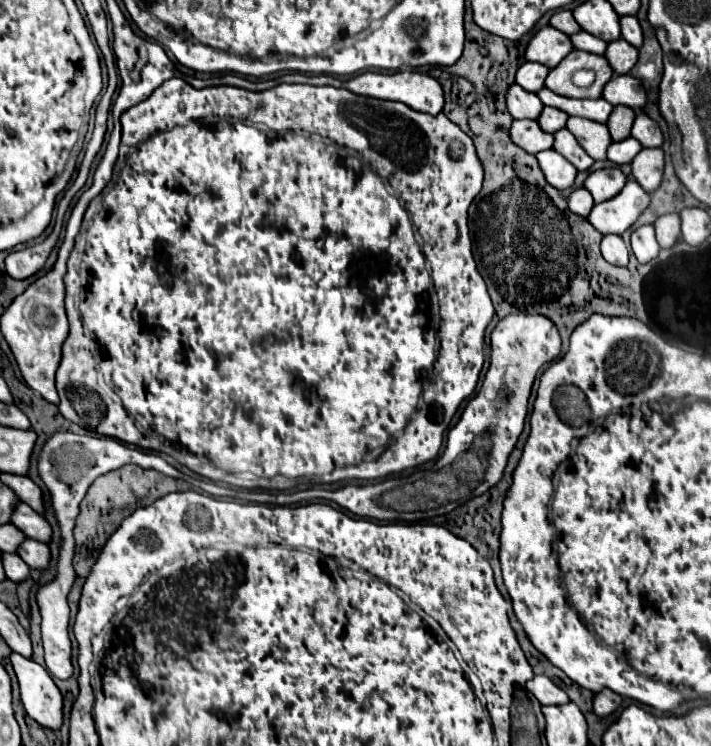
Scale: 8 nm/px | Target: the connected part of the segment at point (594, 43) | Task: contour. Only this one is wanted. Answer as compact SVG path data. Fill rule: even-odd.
M579 31L579 33L571 35L571 43L573 43L575 49L589 51L589 53L595 53L595 55L603 55L605 49L607 49L605 41L601 41L599 37L595 37L591 33L585 33L585 31Z

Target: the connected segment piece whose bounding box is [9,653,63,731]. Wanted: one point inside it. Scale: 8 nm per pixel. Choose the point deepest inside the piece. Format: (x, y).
(42, 701)

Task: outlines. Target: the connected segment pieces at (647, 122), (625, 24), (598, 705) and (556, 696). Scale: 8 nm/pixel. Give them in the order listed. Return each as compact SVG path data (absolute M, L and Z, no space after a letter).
M645 113L637 115L633 129L631 129L631 137L637 139L643 147L661 147L663 145L663 135L661 135L659 125L653 119L649 119Z
M623 15L619 19L619 23L621 23L621 37L625 41L629 41L633 47L641 47L643 45L643 33L641 33L641 27L639 27L637 17Z
M601 689L599 693L595 693L593 697L593 709L599 717L607 717L609 713L613 713L617 707L621 705L621 695L617 695L611 689Z
M535 675L531 681L527 681L525 689L533 693L541 705L563 705L569 701L567 693L557 685L553 685L551 679L545 675Z

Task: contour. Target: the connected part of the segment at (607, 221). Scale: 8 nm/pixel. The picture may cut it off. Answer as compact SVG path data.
M629 179L621 189L621 193L617 193L609 201L597 203L587 215L587 221L601 235L609 233L621 235L637 221L637 217L643 213L647 205L649 205L649 195L633 179Z

